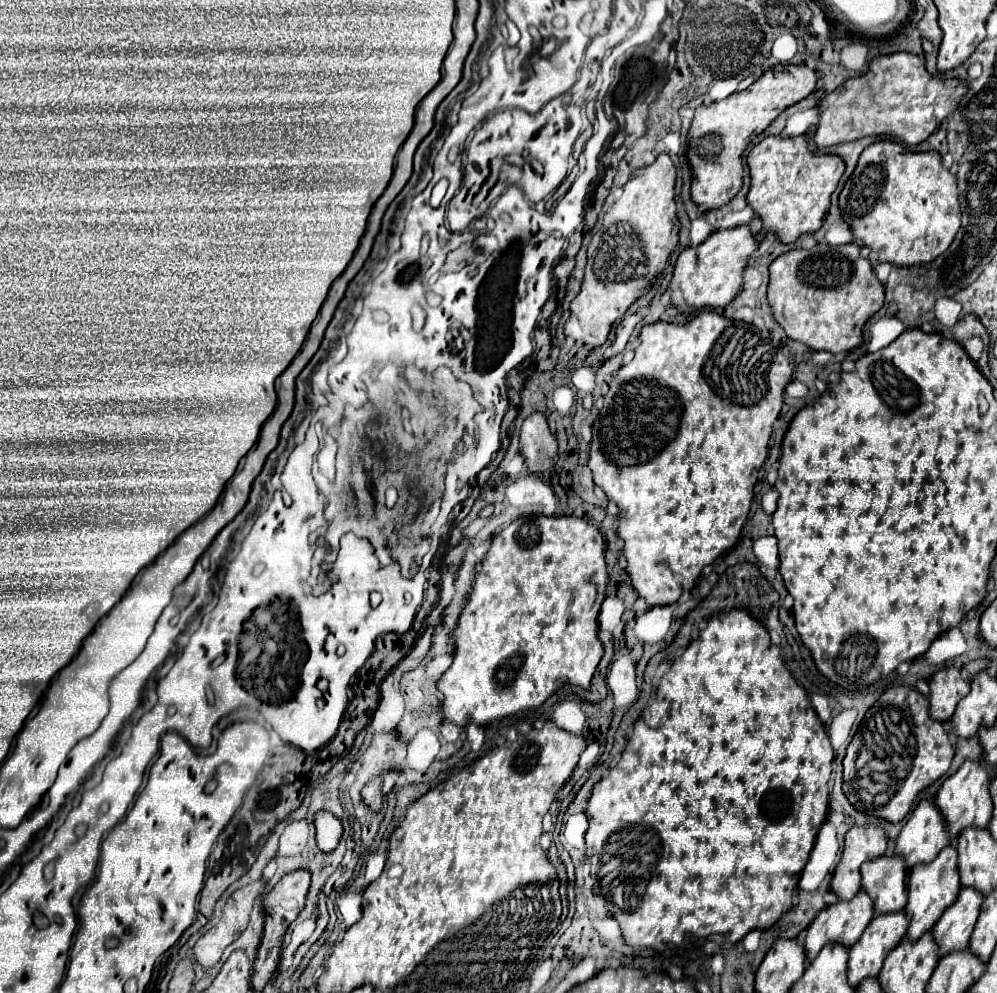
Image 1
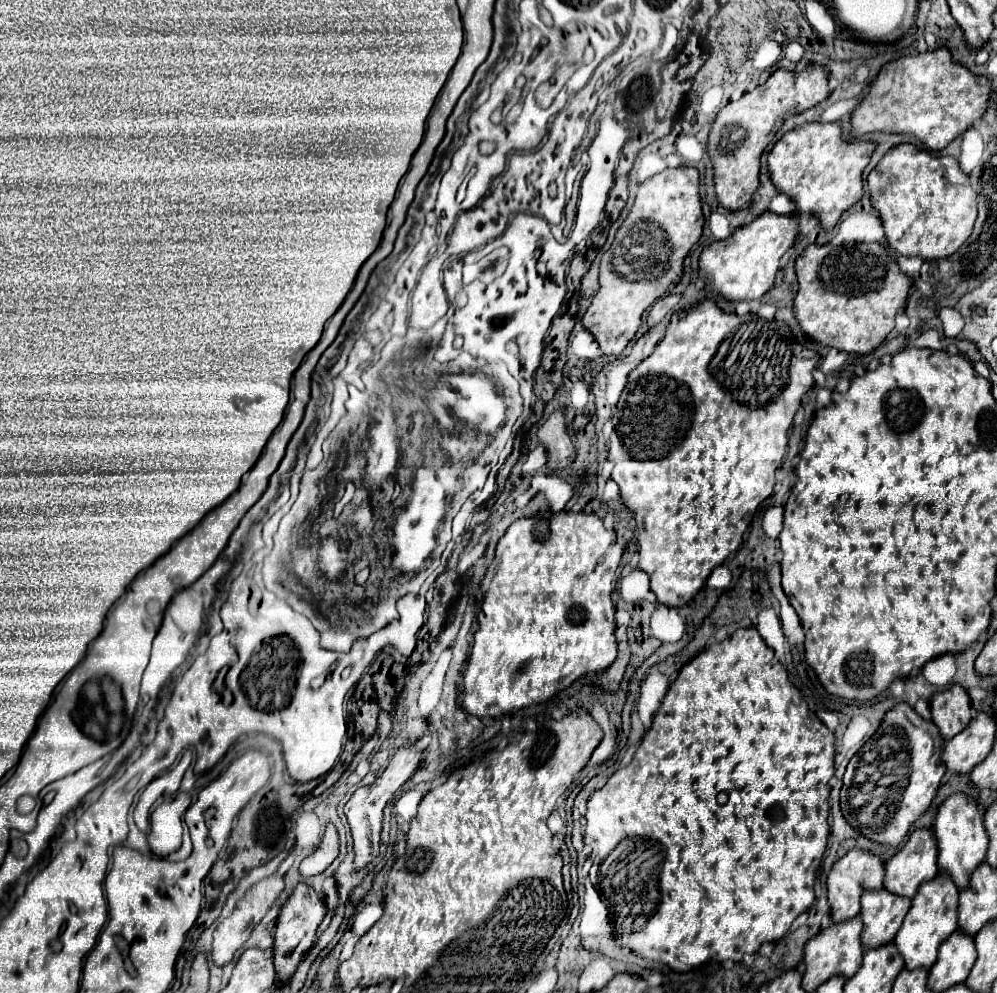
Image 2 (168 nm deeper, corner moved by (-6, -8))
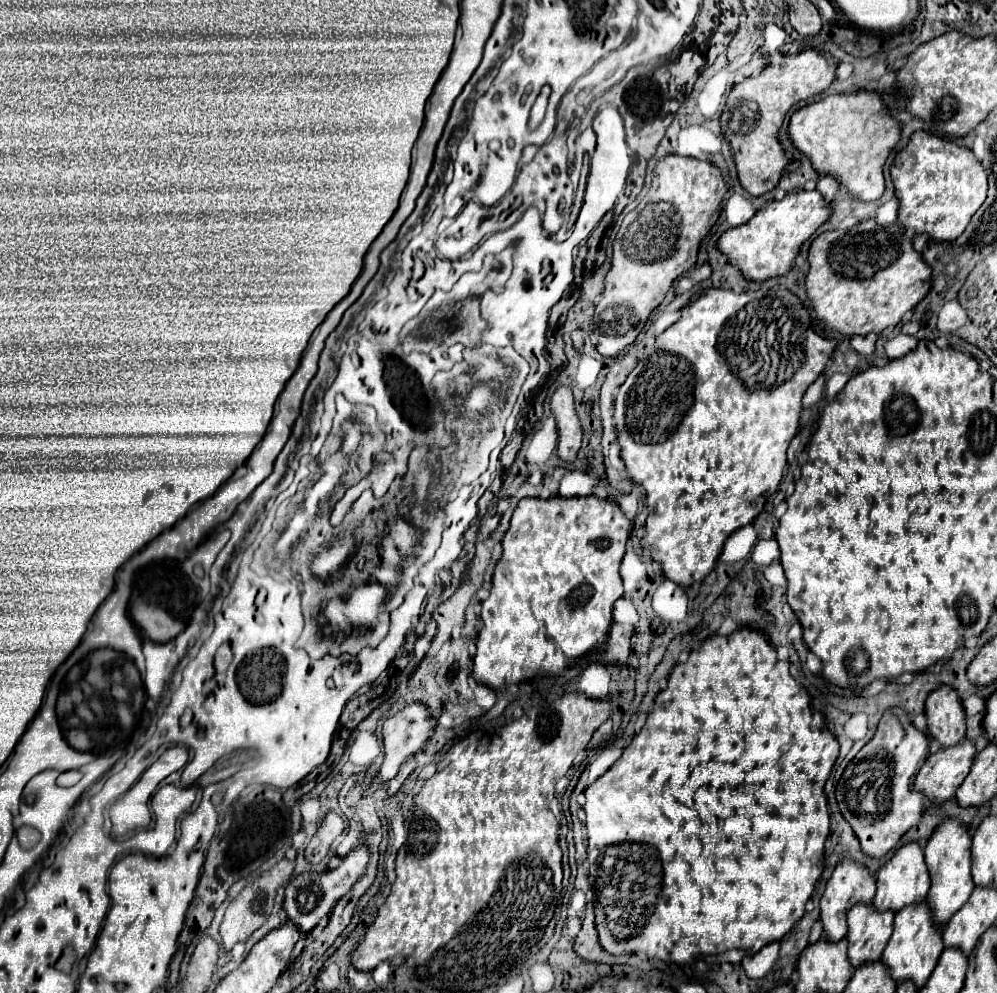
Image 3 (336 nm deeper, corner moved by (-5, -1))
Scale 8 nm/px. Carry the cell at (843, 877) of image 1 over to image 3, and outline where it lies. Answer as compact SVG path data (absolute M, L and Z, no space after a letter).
M842 859L832 877L828 879L826 883L826 891L822 895L822 901L820 901L820 919L824 923L824 937L826 939L842 939L846 935L846 911L850 907L854 907L856 903L872 903L874 899L874 893L876 893L876 877L868 871L868 867L852 861L852 859Z

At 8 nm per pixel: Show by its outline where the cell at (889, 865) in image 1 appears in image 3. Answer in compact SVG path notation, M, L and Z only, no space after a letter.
M854 905L848 911L848 957L854 967L876 961L890 939L894 911L878 911L874 905Z

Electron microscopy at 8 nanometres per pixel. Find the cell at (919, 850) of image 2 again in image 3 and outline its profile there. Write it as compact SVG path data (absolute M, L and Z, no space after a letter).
M908 841L906 845L902 845L894 853L894 857L876 873L876 883L878 883L878 891L876 891L876 897L872 903L880 911L886 911L886 909L900 911L906 905L924 901L928 895L928 889L930 889L930 871L924 861L922 845L918 841Z

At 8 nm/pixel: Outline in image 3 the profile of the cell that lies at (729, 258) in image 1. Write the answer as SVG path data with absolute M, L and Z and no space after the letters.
M818 191L788 193L782 199L770 201L764 211L758 211L748 223L728 229L720 235L716 247L736 265L748 281L766 281L790 271L800 245L830 217L830 205Z

